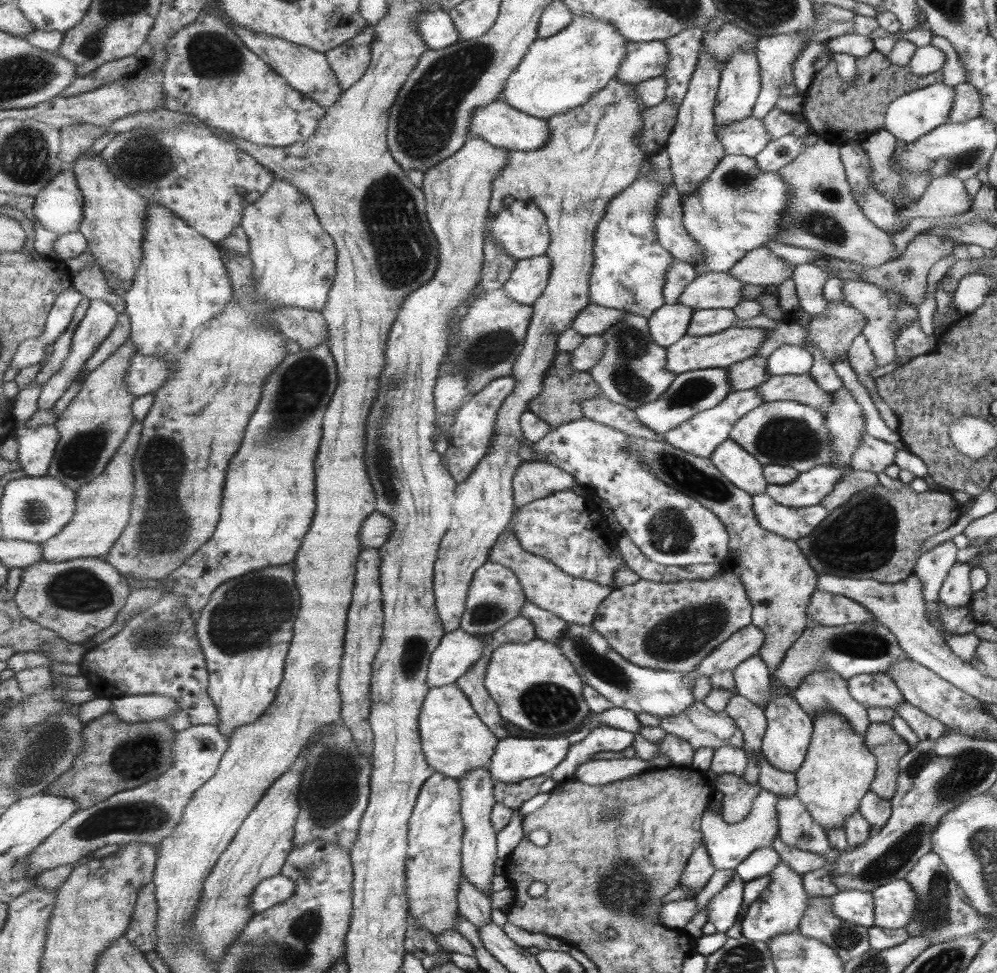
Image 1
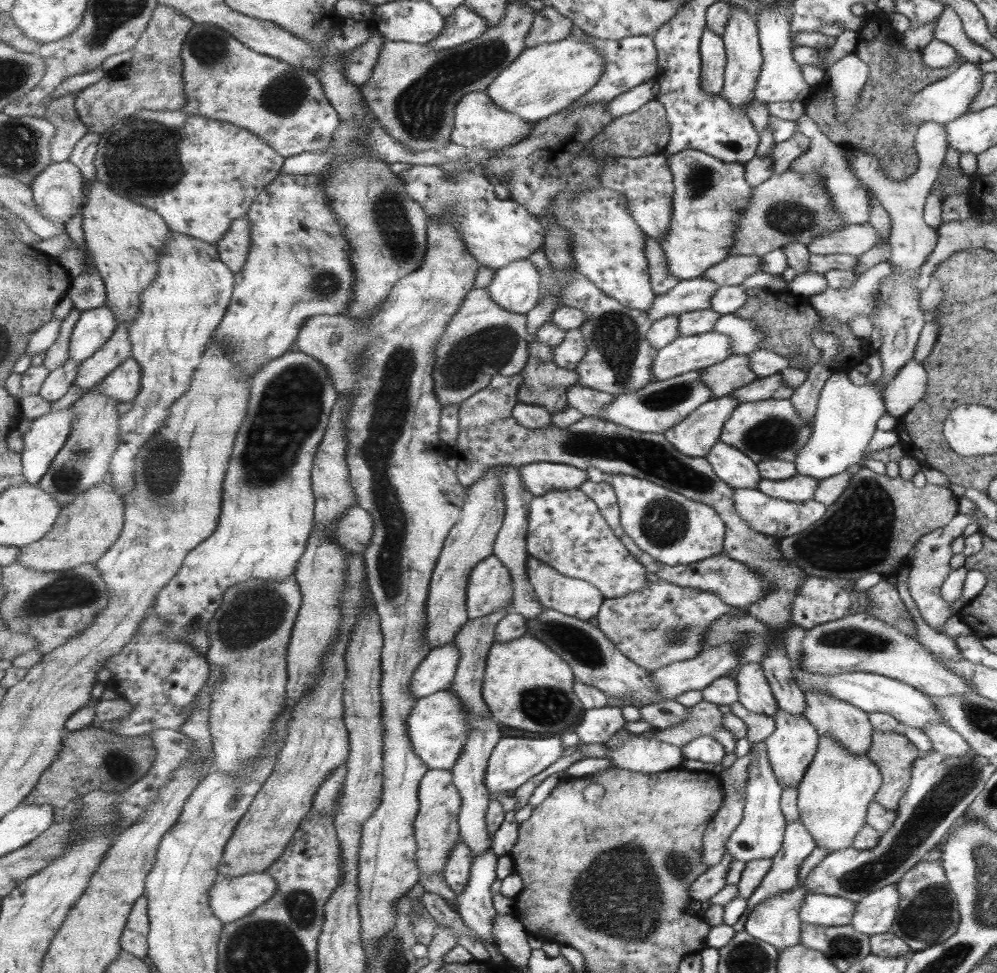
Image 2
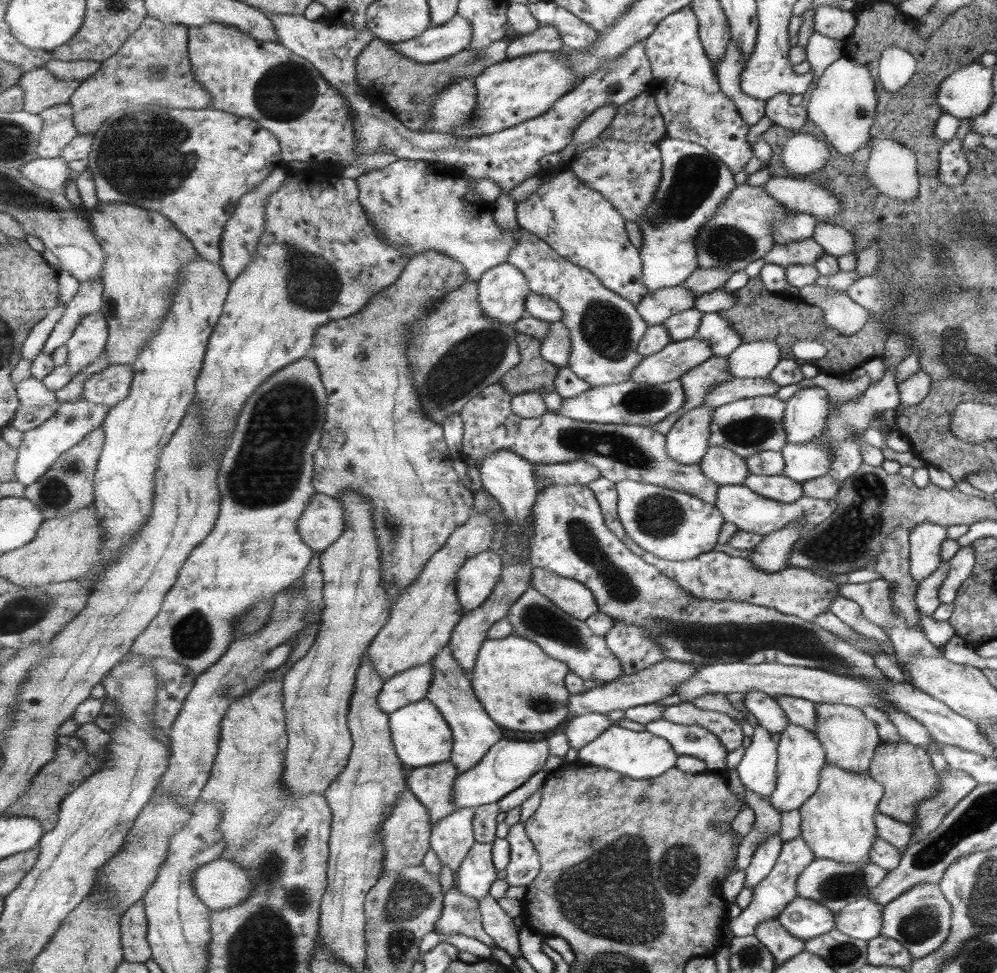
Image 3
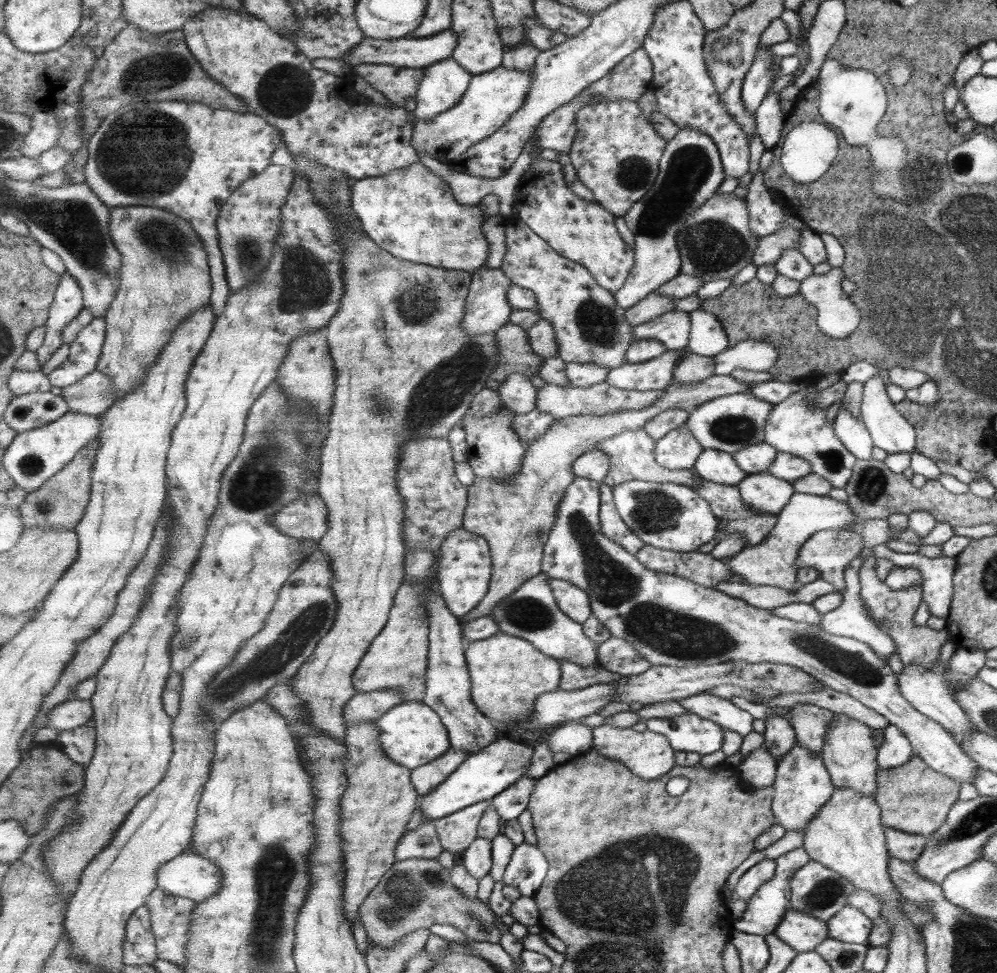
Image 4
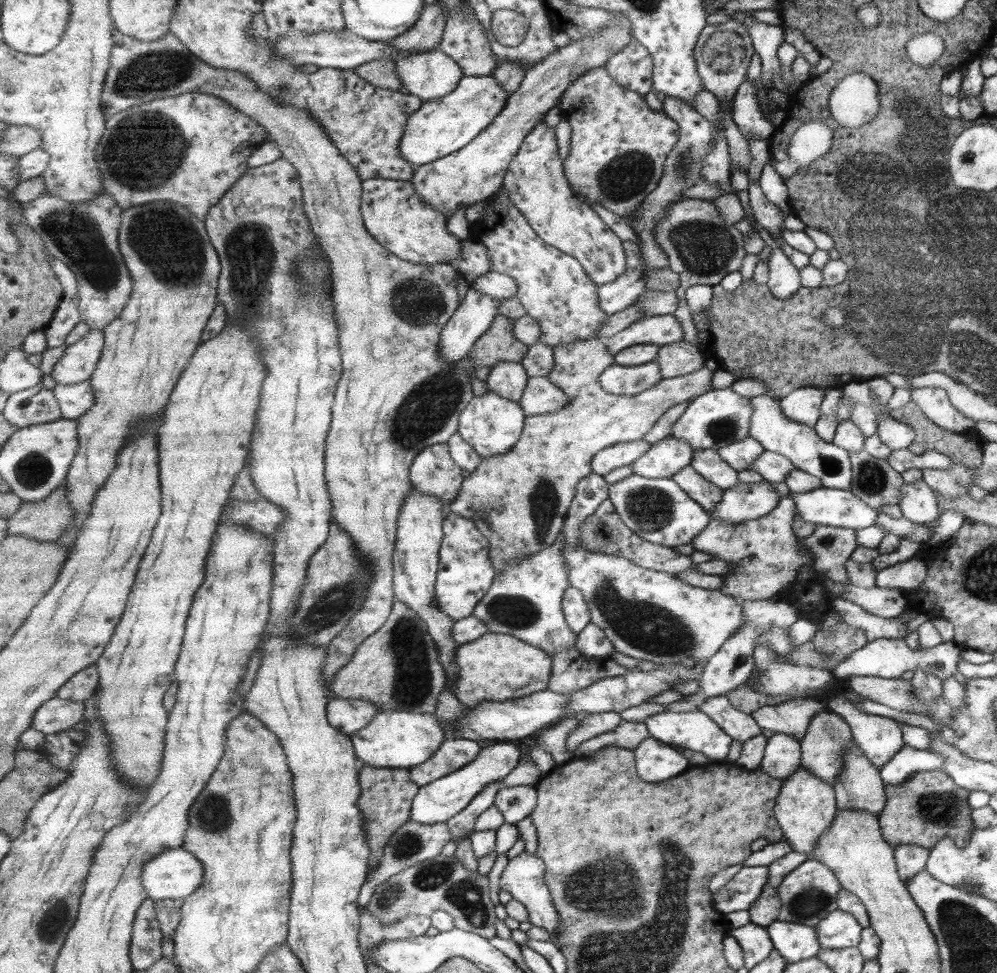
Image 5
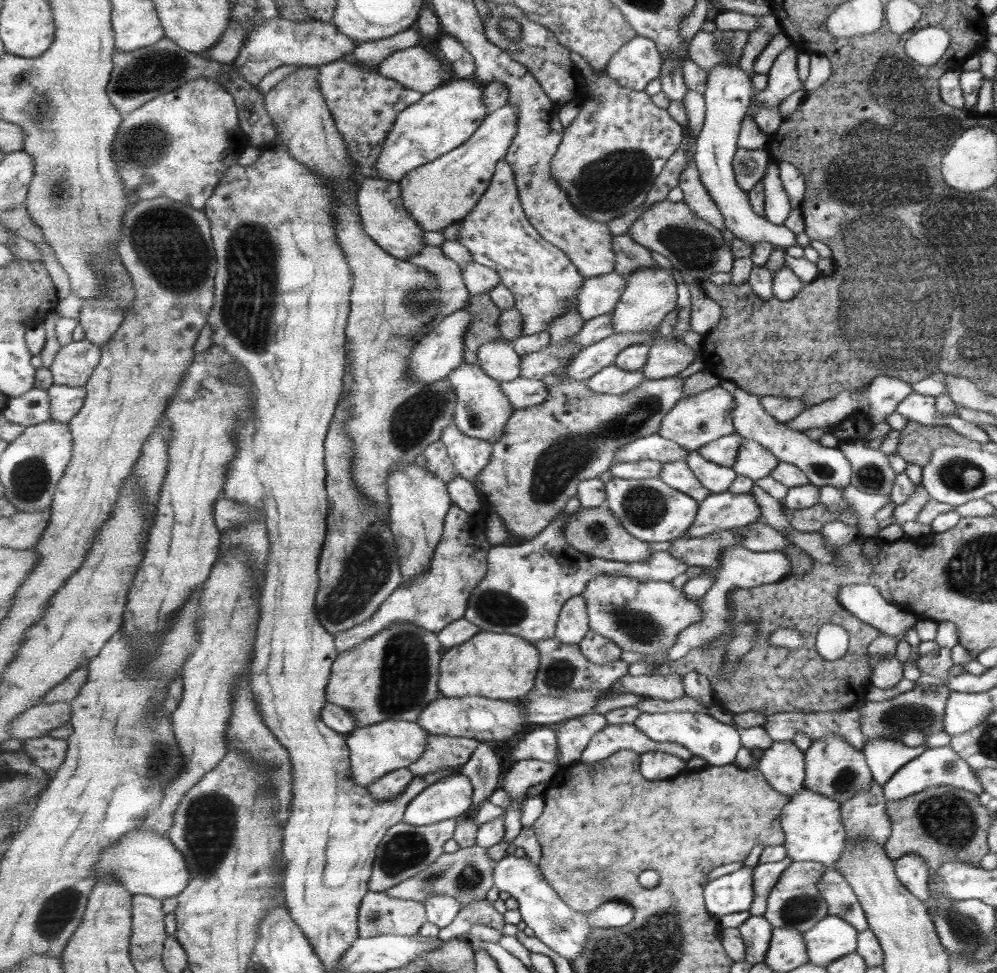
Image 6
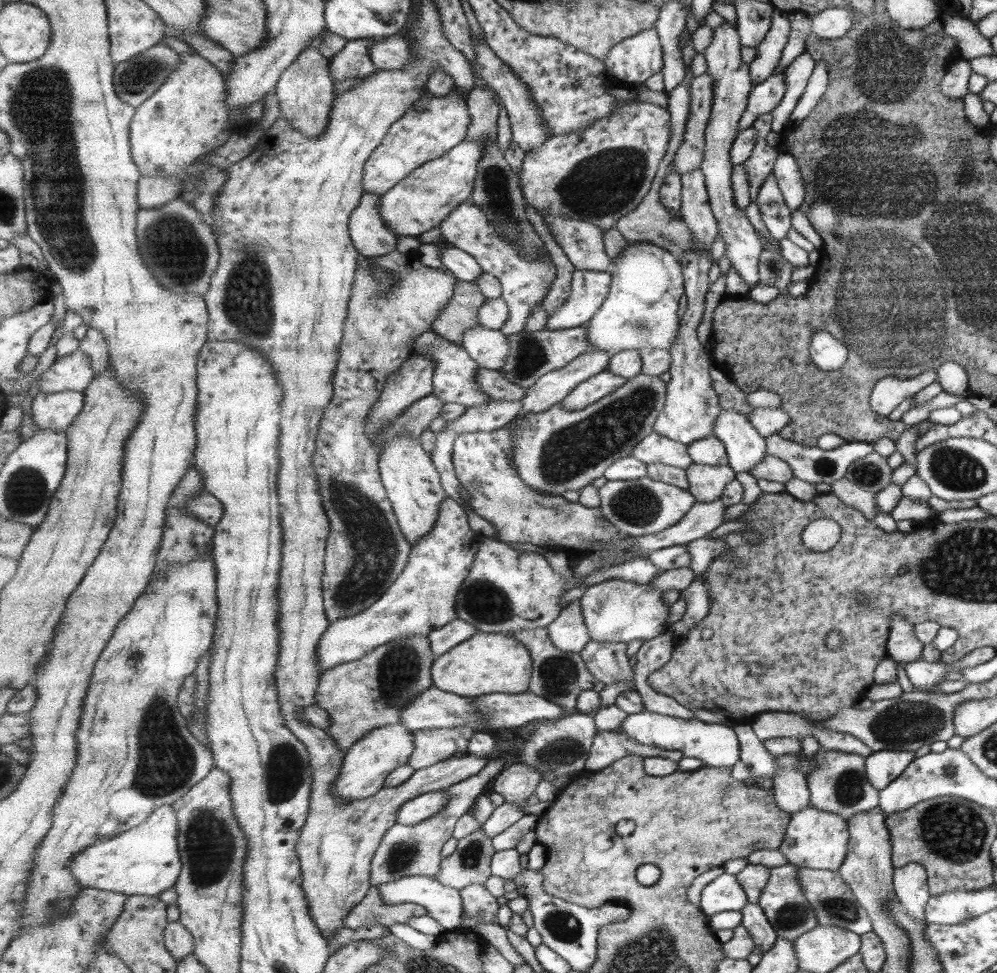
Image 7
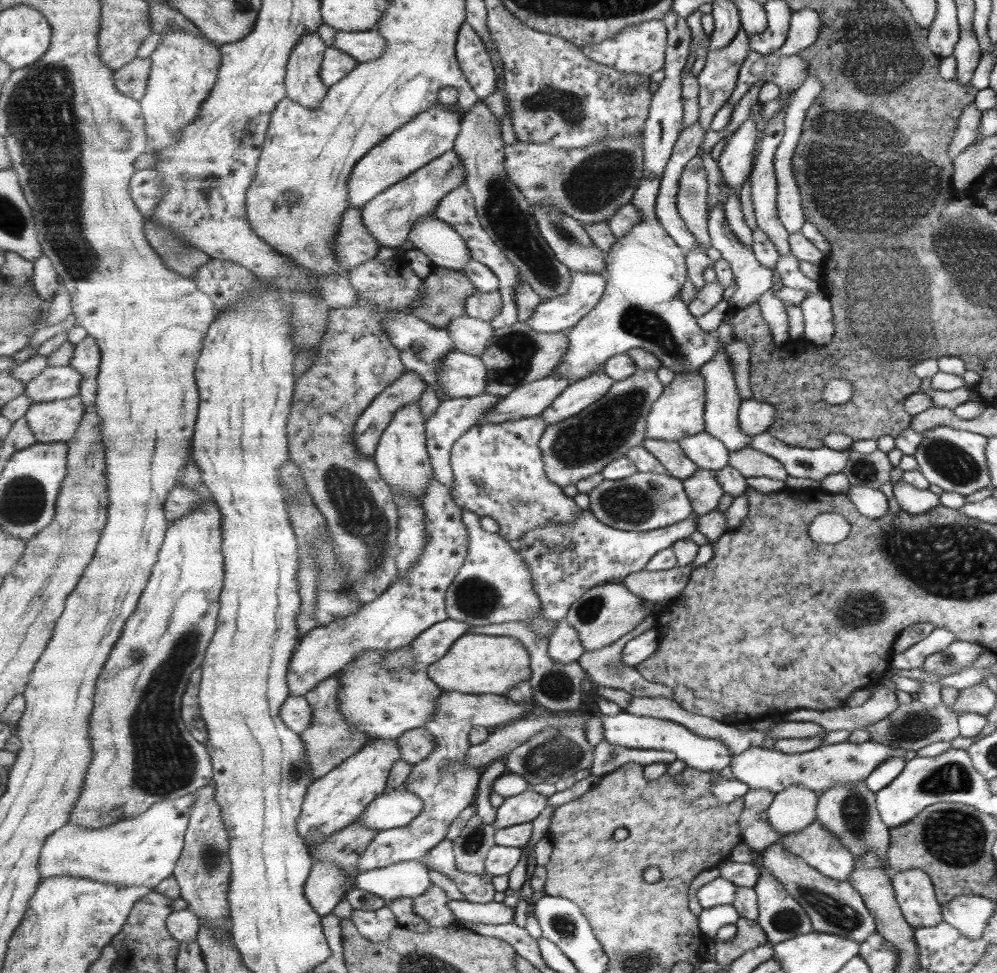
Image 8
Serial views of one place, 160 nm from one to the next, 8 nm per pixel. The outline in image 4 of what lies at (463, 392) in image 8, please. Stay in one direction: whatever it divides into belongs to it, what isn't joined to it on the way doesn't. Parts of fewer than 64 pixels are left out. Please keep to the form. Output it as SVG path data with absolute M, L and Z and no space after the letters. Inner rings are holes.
M607 381L589 388L574 387L570 384L561 386L546 382L546 385L541 390L538 390L537 409L557 418L587 415L607 416L608 414L617 414L624 410L641 410L646 408L646 406L652 406L652 404L658 402L664 392L666 392L665 389L662 391L627 390L610 385Z

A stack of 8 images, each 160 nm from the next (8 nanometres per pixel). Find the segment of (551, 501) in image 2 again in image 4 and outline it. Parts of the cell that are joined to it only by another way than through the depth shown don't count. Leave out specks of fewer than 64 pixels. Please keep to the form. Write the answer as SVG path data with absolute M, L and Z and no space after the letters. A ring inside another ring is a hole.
M577 477L576 480L570 484L567 488L567 496L563 496L561 504L559 504L559 514L555 519L553 530L549 535L547 541L544 557L542 562L542 571L547 573L551 579L567 580L579 588L582 588L585 592L590 594L591 606L593 608L594 615L612 632L613 637L619 637L628 640L631 644L635 645L635 648L639 649L639 652L647 659L651 661L652 665L667 665L671 667L683 668L685 666L697 666L702 665L704 662L717 661L719 663L728 662L728 660L735 660L739 662L748 663L779 663L786 664L795 668L800 668L803 672L809 673L814 678L818 678L822 684L826 684L826 688L831 690L837 690L837 692L844 692L849 694L851 698L858 700L862 706L866 706L870 710L875 711L883 718L887 719L889 725L898 728L901 734L907 738L909 744L912 746L912 754L919 757L929 768L952 778L955 782L963 781L970 783L976 770L980 767L977 766L973 760L971 760L958 745L958 741L955 740L940 724L935 723L933 720L929 720L925 716L922 716L913 708L900 694L896 683L896 674L889 669L889 667L880 660L880 658L866 645L864 642L855 640L854 638L837 636L828 632L825 632L819 625L813 625L805 622L795 622L787 618L780 618L771 614L770 610L764 608L757 608L751 606L745 602L745 600L734 598L729 594L724 594L717 589L705 588L693 580L682 578L673 574L666 574L665 572L657 572L646 568L645 565L636 557L631 551L627 550L622 544L617 541L611 540L607 535L604 535L602 531L601 522L601 508L602 508L602 491L604 484L599 481Z

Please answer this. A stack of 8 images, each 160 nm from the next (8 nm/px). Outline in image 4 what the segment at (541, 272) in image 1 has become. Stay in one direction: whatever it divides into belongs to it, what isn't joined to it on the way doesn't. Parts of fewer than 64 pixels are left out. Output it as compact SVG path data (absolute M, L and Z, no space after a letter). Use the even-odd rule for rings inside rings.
M482 267L481 270L474 272L466 302L466 316L462 322L462 327L471 336L495 334L510 322L510 316L515 309L509 300L512 283L502 268Z

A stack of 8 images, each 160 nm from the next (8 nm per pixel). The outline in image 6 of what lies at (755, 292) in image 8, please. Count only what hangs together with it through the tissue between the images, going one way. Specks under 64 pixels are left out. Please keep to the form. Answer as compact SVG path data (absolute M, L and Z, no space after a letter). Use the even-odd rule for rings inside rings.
M722 62L708 73L707 91L705 91L706 119L704 127L696 138L693 160L698 166L702 183L707 187L719 210L723 213L726 228L735 238L755 245L767 242L771 245L787 248L795 246L795 235L782 224L776 225L755 214L750 203L749 193L738 183L734 169L734 156L739 150L738 138L743 121L749 114L754 96L752 78L739 64Z

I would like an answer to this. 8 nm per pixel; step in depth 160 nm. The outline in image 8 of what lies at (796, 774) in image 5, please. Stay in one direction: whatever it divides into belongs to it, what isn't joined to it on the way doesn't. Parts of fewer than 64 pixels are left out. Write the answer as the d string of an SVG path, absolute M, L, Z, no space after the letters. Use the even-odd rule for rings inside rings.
M816 818L798 831L779 838L791 854L827 878L846 881L854 865L852 854Z

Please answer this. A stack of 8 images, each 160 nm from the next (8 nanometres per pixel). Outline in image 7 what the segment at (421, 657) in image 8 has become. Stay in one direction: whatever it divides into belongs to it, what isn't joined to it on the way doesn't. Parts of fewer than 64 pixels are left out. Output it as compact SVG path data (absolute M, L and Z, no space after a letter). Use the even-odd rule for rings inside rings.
M456 618L446 626L438 628L428 634L431 643L431 650L435 658L447 654L451 649L465 643L476 632L478 628L474 624L469 624L466 620Z

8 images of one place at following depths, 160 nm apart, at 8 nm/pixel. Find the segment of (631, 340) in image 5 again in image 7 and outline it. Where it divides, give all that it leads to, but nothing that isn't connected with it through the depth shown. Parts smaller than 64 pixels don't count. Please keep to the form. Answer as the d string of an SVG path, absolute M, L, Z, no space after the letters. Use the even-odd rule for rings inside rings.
M595 349L579 355L565 368L544 374L526 389L526 395L521 400L523 412L545 412L561 403L579 384L607 370L611 355L610 352Z

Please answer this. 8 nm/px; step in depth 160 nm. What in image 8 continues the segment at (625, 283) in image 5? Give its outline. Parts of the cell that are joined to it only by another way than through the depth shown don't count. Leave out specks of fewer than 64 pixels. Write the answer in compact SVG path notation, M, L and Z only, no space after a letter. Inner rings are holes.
M575 272L571 273L570 289L563 294L552 299L543 300L535 311L535 314L528 320L529 326L537 332L558 333L571 330L581 319L599 304L605 294L607 281L601 273Z

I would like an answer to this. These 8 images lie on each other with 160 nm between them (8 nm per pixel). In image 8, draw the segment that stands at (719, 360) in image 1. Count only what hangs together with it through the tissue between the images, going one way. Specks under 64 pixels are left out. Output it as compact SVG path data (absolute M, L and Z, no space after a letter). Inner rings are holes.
M605 372L590 374L583 380L570 383L562 395L541 415L548 424L570 419L601 400L615 383L616 380Z

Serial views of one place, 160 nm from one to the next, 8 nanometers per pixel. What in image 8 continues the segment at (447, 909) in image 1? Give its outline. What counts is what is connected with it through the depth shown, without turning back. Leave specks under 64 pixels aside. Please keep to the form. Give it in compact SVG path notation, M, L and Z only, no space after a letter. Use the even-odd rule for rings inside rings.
M425 727L407 731L397 741L402 752L402 759L412 766L427 760L436 747L434 734Z

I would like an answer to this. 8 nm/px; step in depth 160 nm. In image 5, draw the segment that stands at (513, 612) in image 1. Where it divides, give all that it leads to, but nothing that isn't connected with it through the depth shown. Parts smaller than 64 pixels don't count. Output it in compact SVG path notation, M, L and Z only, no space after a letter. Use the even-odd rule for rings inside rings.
M451 512L444 518L444 539L436 593L438 605L453 620L458 621L474 614L483 597L494 586L496 571L490 557L490 540L479 530L478 521L469 520Z

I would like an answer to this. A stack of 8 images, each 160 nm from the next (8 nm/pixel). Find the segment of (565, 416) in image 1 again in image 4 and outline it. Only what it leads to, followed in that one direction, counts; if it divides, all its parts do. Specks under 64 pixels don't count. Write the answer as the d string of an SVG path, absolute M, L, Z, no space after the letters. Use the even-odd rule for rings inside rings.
M508 322L495 335L499 339L500 363L487 381L487 388L497 391L516 372L531 379L542 370L544 360L534 351L525 328Z

